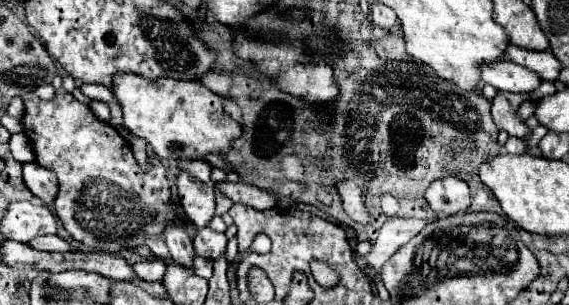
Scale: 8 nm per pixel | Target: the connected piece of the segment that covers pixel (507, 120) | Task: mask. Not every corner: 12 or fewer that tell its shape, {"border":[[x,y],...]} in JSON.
{"border":[[498,91],[492,99],[492,119],[514,137],[530,129],[516,115],[522,95]]}

